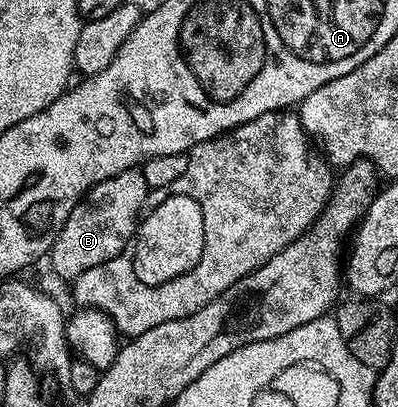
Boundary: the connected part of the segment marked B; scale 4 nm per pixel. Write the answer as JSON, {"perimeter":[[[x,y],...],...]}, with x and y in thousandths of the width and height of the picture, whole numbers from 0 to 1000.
{"perimeter":[[[344,415],[312,420],[226,459],[151,550],[153,560],[141,560],[143,580],[138,568],[136,587],[128,587],[138,622],[118,622],[118,631],[178,631],[178,690],[219,671],[219,661],[239,661],[239,651],[259,651],[271,636],[286,636],[332,590],[377,469]]]}

